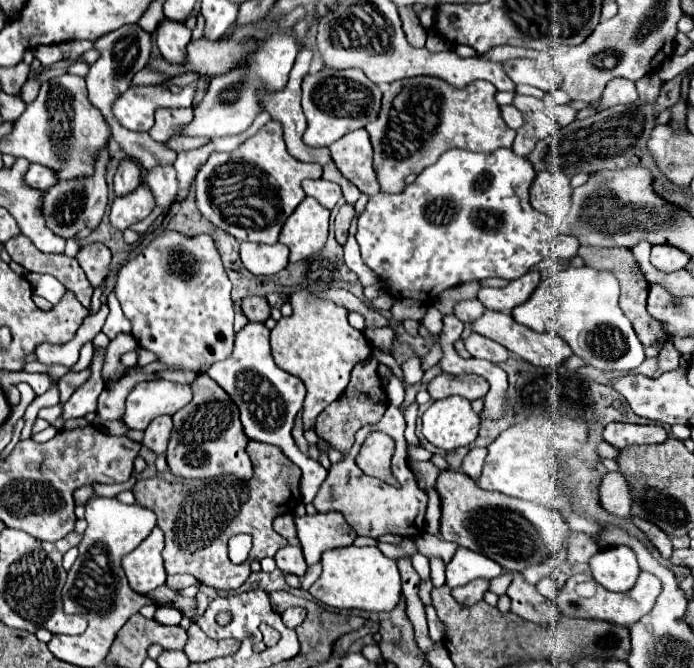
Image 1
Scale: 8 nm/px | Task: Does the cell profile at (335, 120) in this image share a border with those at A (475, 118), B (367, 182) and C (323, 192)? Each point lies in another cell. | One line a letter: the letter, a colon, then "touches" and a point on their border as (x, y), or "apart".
A: touches (379, 109)
B: touches (345, 134)
C: apart

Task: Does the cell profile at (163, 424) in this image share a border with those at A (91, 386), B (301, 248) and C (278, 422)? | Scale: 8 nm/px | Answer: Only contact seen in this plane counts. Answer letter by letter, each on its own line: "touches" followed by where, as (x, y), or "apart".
A: apart
B: apart
C: apart

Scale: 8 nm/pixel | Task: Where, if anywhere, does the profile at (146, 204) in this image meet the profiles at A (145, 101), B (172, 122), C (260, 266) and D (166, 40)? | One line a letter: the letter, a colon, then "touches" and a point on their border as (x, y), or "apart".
A: apart
B: apart
C: apart
D: apart

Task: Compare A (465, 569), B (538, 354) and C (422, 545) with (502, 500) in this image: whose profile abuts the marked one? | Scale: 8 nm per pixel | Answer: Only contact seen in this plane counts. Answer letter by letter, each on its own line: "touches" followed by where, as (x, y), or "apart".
A: touches (484, 555)
B: apart
C: touches (449, 541)

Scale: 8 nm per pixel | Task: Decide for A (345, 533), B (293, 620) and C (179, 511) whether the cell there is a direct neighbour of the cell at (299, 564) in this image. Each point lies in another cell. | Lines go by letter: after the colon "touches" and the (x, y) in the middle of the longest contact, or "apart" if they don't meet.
A: touches (303, 554)
B: apart
C: touches (278, 550)

